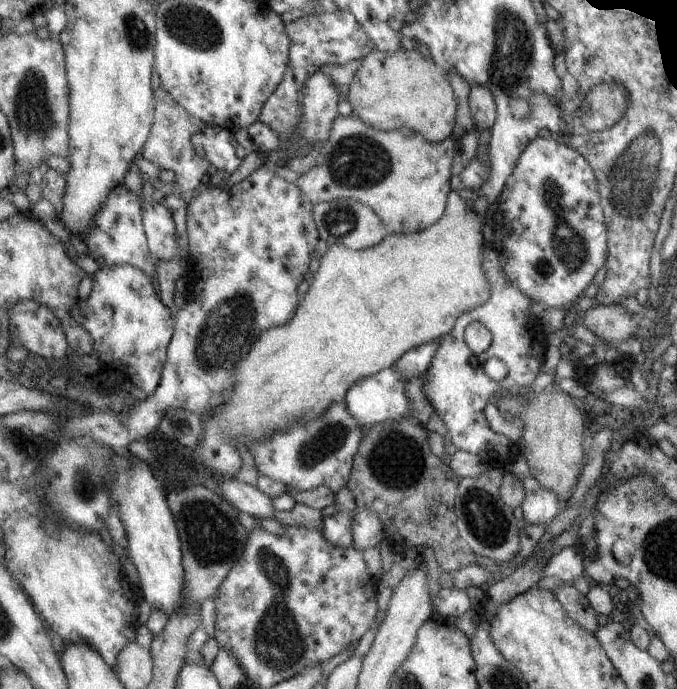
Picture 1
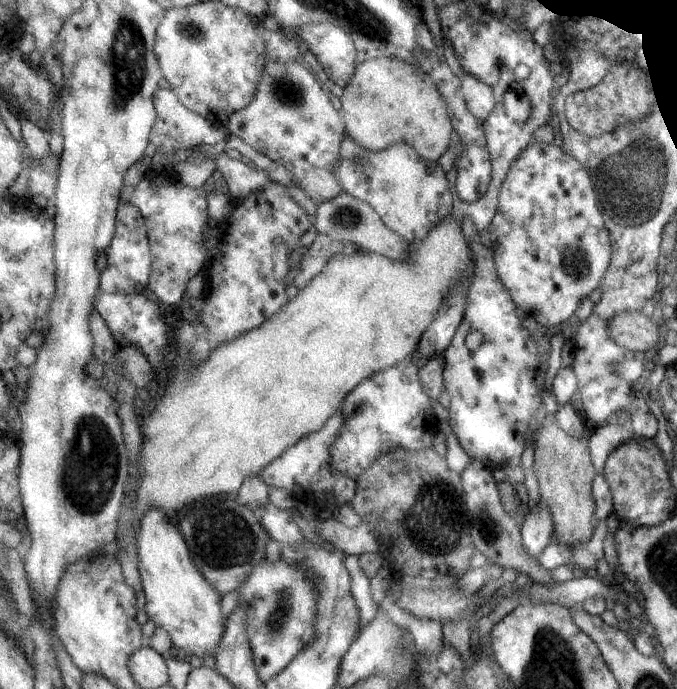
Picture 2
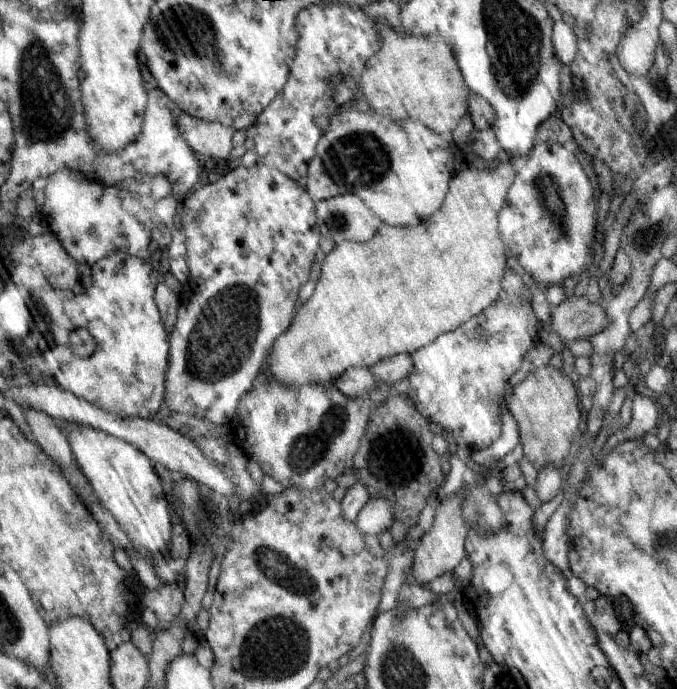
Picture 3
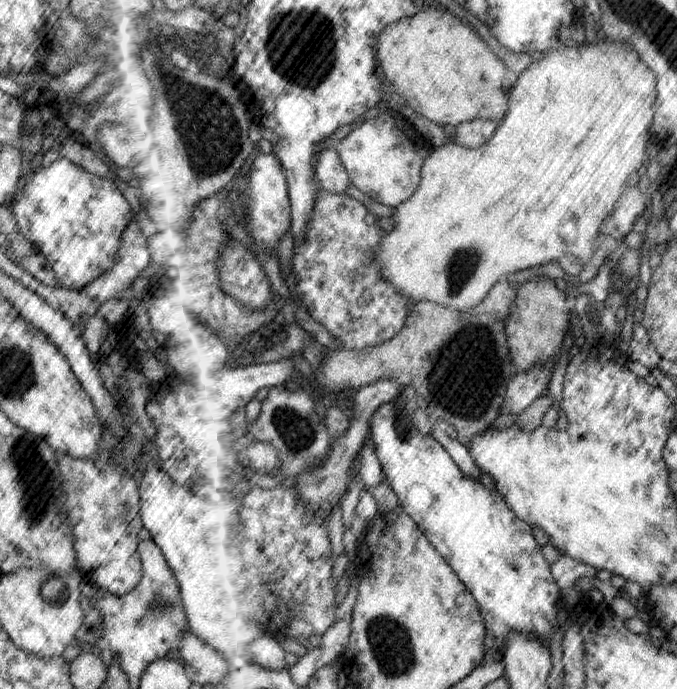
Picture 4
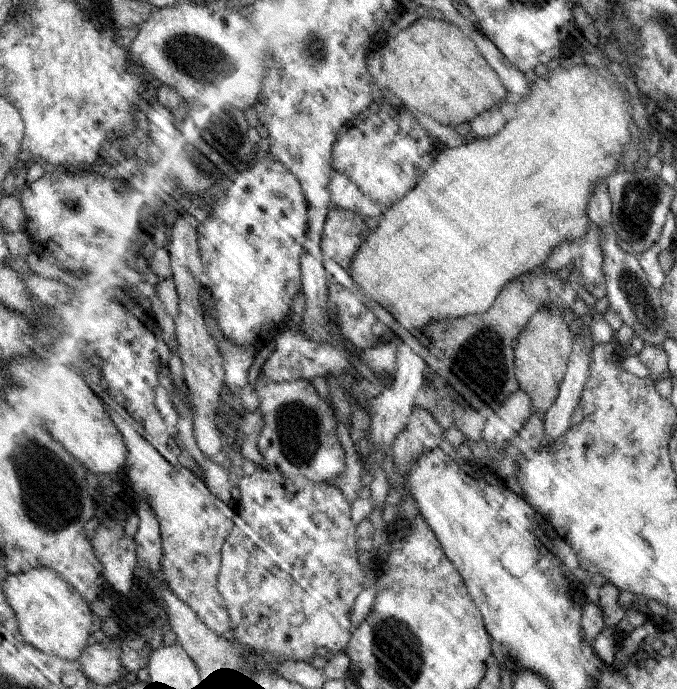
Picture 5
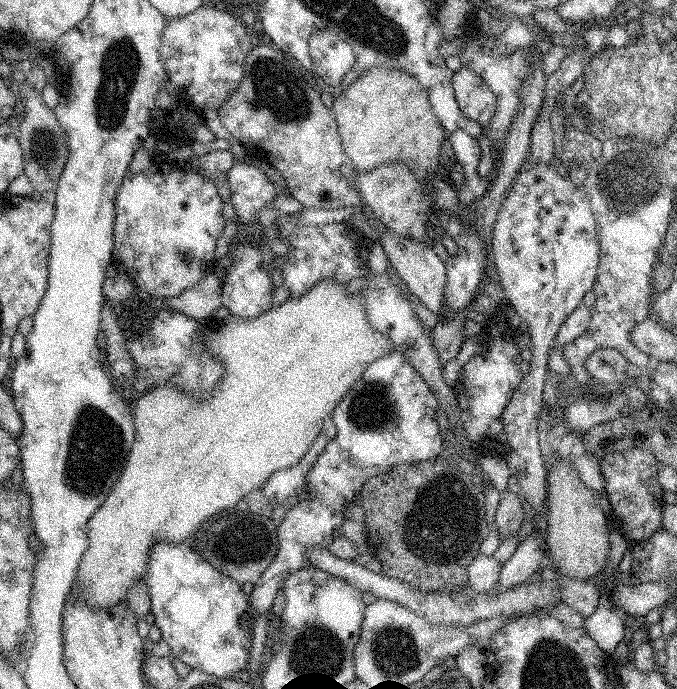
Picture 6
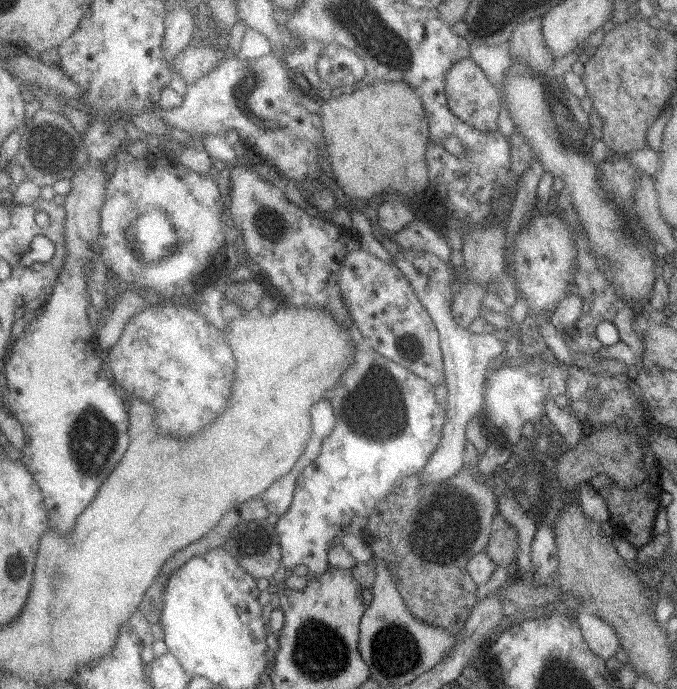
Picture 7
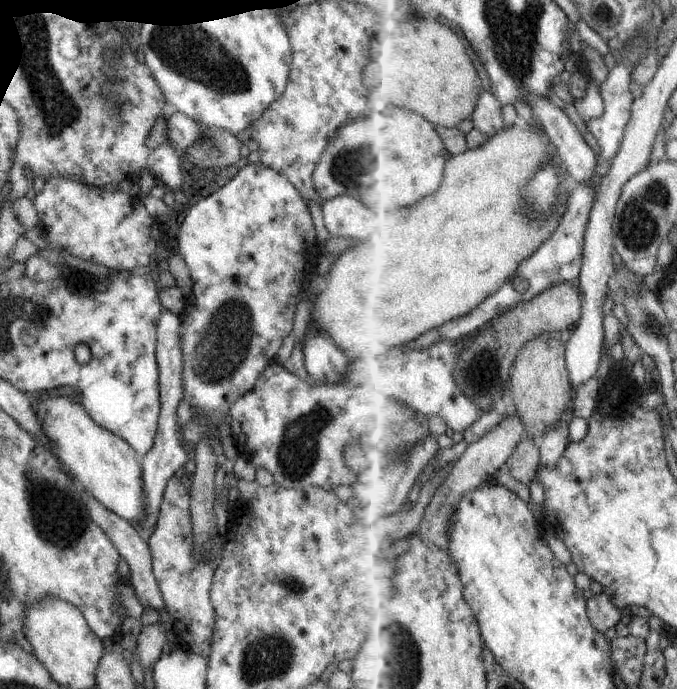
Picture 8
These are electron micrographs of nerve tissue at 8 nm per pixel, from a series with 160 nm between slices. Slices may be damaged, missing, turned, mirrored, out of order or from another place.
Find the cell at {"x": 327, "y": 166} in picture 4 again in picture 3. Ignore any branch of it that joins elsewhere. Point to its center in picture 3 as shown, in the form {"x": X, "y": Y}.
{"x": 346, "y": 218}

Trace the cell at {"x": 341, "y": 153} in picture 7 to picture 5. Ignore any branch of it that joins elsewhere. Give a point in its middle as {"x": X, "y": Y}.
{"x": 430, "y": 64}

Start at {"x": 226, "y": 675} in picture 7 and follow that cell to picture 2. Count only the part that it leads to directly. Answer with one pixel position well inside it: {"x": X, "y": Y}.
{"x": 178, "y": 599}

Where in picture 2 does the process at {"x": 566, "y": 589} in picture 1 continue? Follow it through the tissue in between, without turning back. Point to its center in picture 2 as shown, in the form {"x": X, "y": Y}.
{"x": 497, "y": 538}

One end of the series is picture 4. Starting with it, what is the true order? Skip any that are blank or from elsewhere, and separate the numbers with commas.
4, 5, 8, 3, 1, 2, 6, 7

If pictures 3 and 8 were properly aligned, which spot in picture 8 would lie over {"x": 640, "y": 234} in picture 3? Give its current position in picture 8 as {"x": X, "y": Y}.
{"x": 640, "y": 228}

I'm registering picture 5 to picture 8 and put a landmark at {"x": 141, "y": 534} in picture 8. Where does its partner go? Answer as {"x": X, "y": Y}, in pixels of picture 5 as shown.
{"x": 144, "y": 523}

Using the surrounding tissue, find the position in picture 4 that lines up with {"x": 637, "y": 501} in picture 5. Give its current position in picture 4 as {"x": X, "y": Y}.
{"x": 633, "y": 500}

